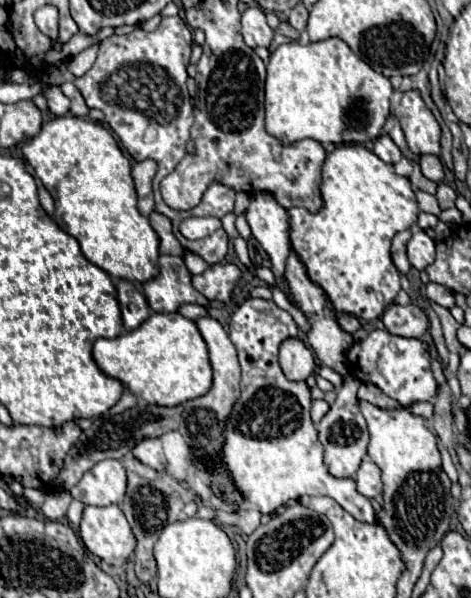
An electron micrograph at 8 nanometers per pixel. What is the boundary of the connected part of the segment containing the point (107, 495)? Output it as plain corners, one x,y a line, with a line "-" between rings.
115,459
99,461
83,479
69,491
85,505
119,505
125,495
125,469

